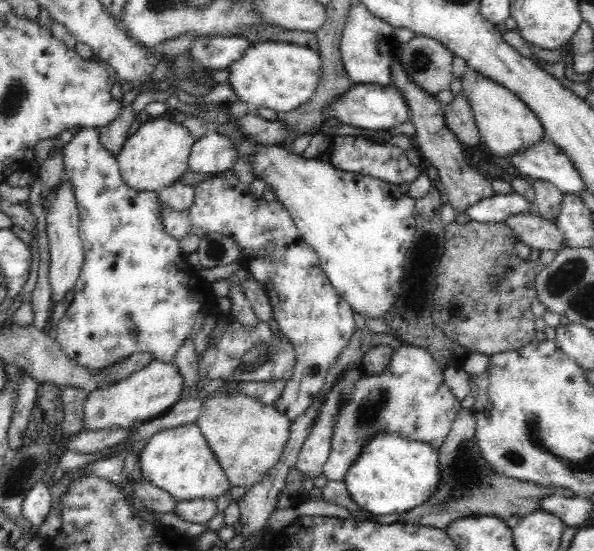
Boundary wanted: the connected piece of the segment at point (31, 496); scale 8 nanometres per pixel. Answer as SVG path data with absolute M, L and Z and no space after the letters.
M38 481L24 494L20 505L21 516L28 520L35 529L48 517L51 510L51 489L44 481Z

